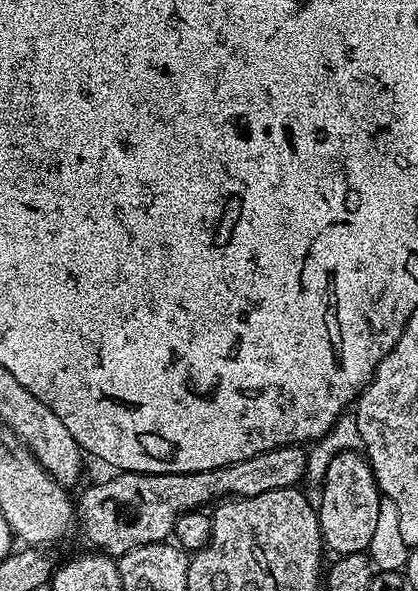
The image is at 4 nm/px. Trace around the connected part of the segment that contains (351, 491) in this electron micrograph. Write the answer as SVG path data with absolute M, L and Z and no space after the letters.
M360 450L339 453L327 465L321 491L321 503L317 507L317 520L321 526L321 541L326 548L340 557L351 553L365 553L373 546L375 525L379 525L382 494L377 490L377 482L369 460Z

